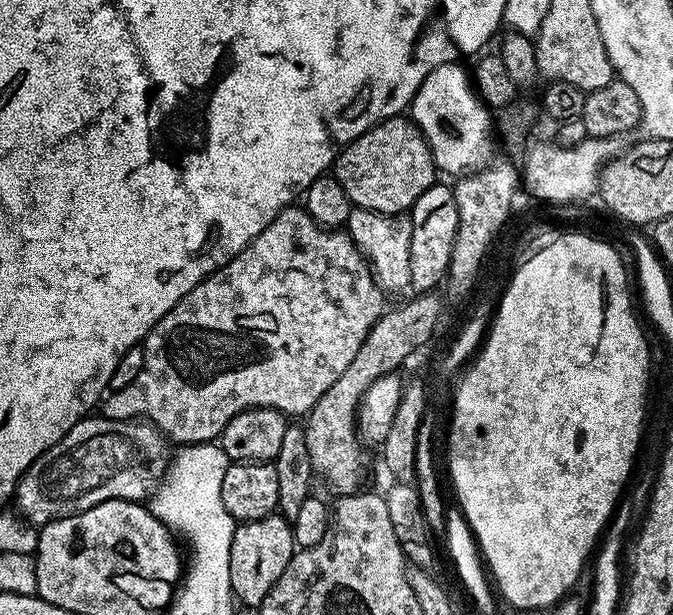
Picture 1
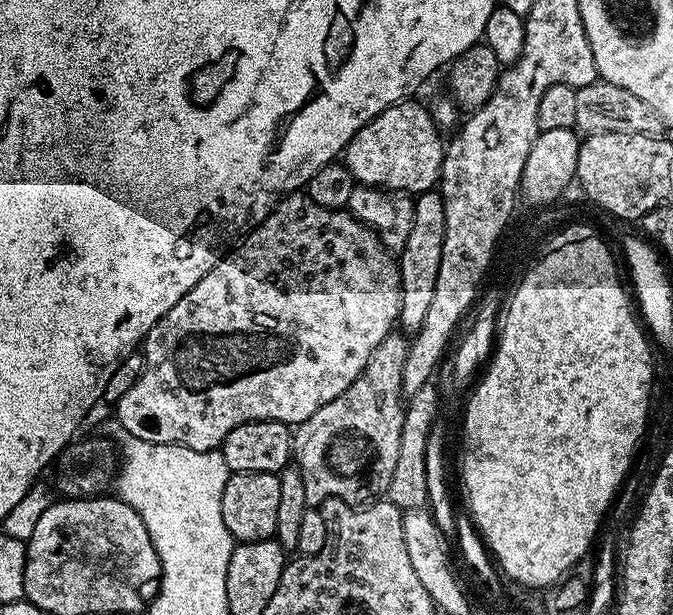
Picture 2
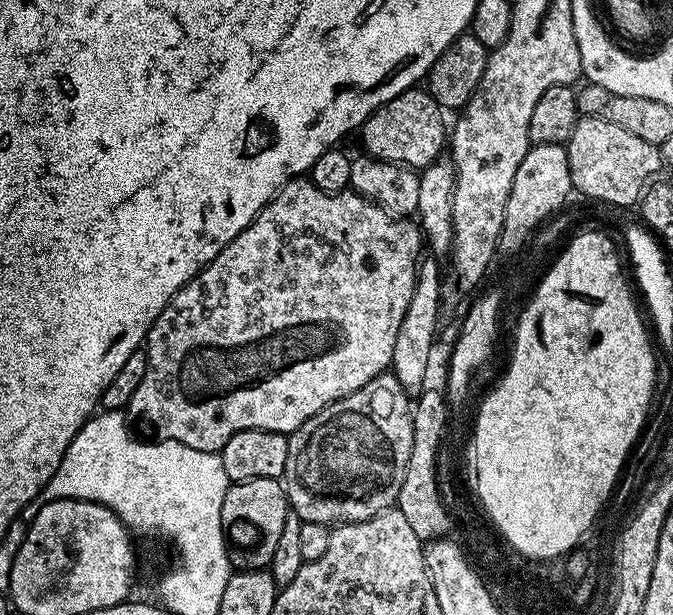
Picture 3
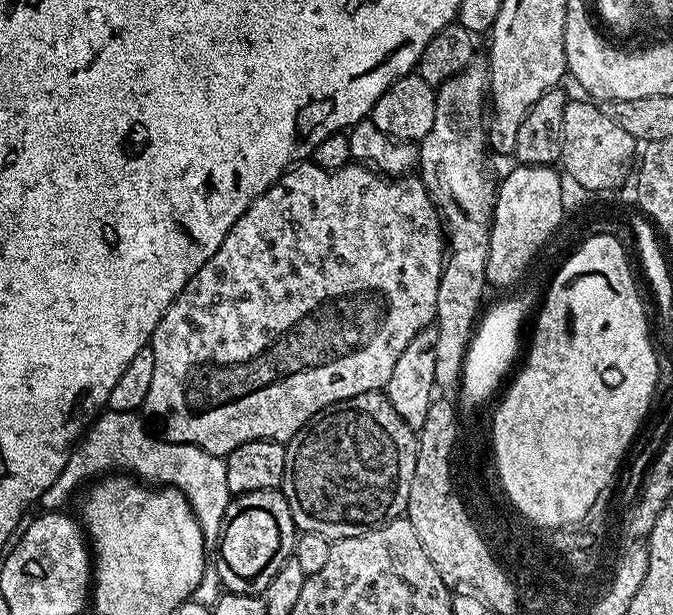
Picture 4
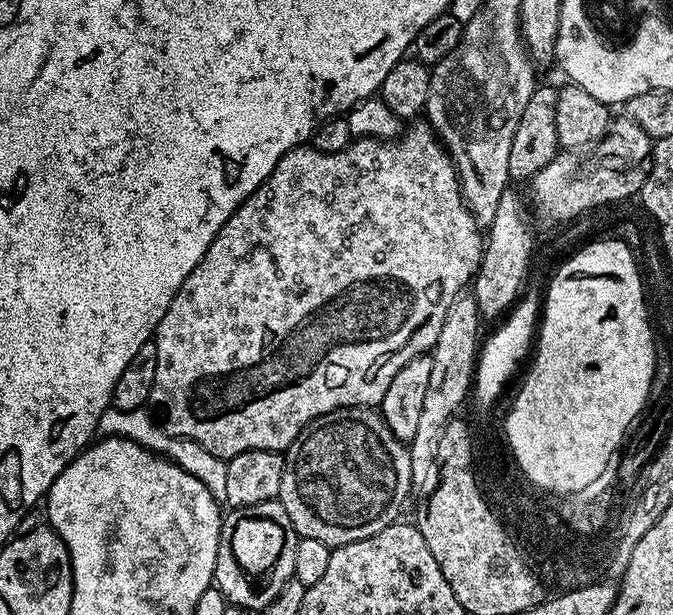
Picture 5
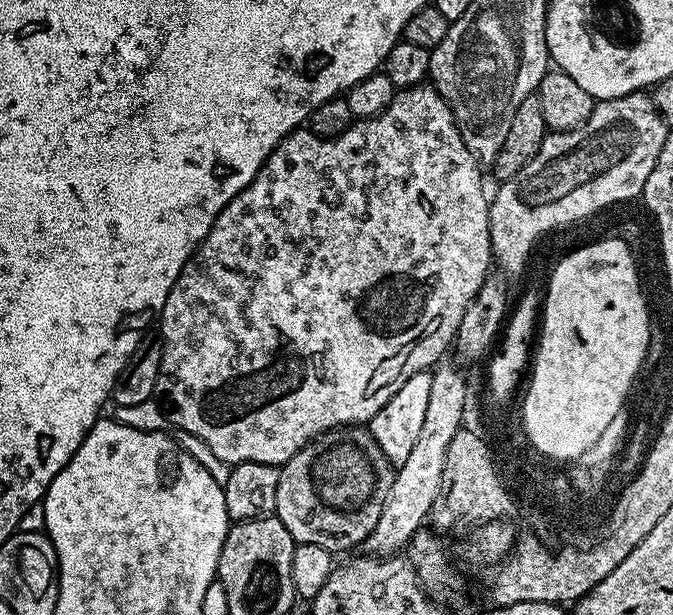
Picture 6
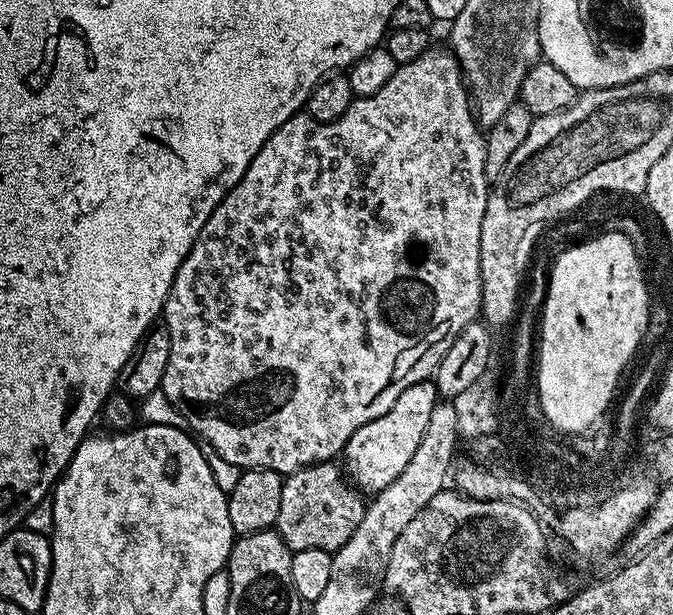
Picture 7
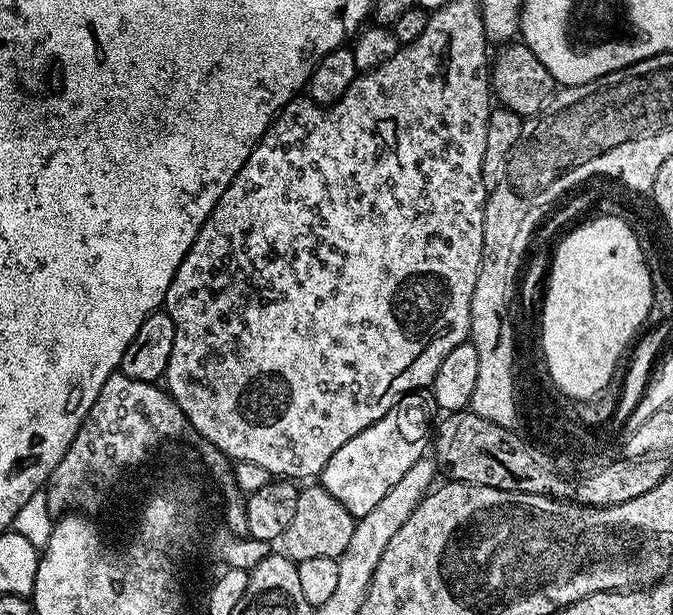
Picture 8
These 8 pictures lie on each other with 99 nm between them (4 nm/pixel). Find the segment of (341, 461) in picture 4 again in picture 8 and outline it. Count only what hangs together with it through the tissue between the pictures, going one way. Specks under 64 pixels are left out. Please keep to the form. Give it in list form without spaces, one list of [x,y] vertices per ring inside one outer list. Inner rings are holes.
[[[308,486],[300,488],[298,507],[295,509],[290,526],[286,526],[286,530],[282,530],[278,541],[279,551],[296,561],[297,564],[306,562],[306,558],[339,558],[346,550],[346,546],[350,546],[350,537],[354,535],[357,517],[352,516],[350,510],[346,510],[346,506],[342,506],[342,502],[338,502],[338,498],[331,496],[324,488],[319,486],[306,487]]]

